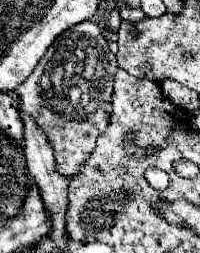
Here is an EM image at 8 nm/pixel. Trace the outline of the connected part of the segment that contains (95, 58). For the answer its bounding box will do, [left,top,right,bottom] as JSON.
[18,21,116,177]

